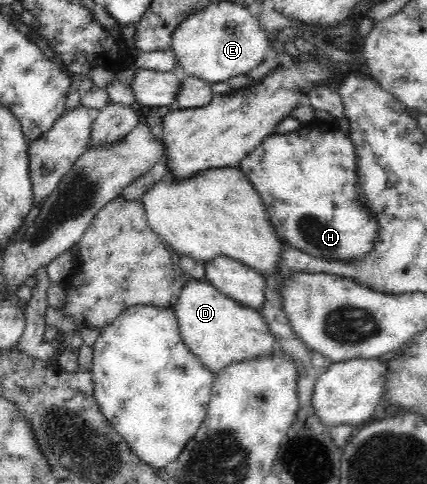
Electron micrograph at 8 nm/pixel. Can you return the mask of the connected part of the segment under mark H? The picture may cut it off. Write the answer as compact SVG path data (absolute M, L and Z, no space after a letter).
M315 118L312 121L301 123L297 130L285 134L273 133L266 136L262 143L252 150L246 157L239 163L240 169L244 175L249 178L251 185L255 187L255 191L259 193L265 210L267 211L268 218L272 224L272 230L275 231L276 236L280 240L287 240L295 249L307 252L308 255L314 256L316 259L325 260L344 260L344 262L354 262L355 259L363 259L374 248L374 242L378 236L378 221L373 212L370 212L365 204L361 203L359 196L361 192L357 190L358 182L355 182L355 147L351 144L351 139L345 134L340 123L328 123L321 119Z

